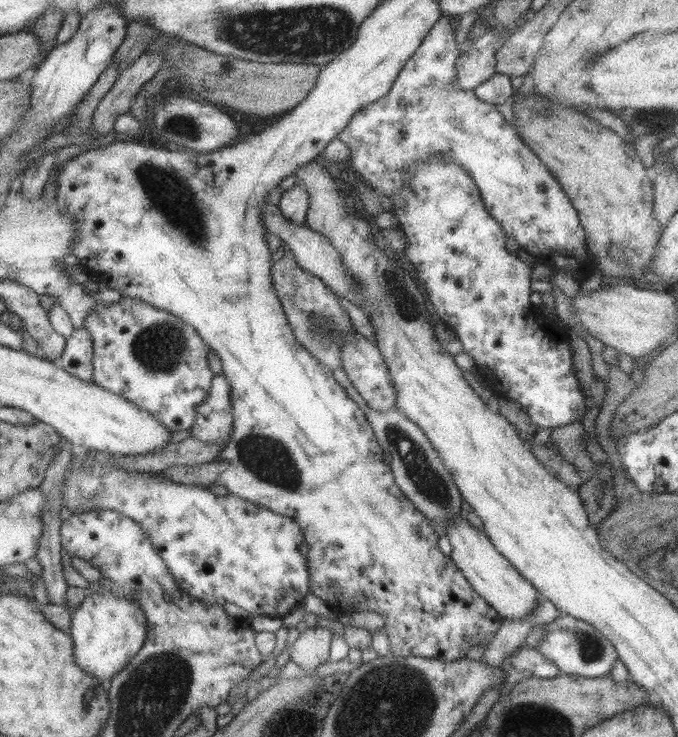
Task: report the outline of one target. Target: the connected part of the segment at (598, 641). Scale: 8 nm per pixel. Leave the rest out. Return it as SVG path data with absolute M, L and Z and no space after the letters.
M559 614L553 622L543 624L540 638L533 648L545 659L551 661L563 675L577 675L585 678L597 678L609 675L613 662L618 659L613 645L598 630L590 624L577 620L569 614Z

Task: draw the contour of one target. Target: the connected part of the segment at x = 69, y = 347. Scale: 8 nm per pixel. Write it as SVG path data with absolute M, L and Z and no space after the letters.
M69 329L64 350L54 365L83 382L92 382L92 351L92 338L87 329Z

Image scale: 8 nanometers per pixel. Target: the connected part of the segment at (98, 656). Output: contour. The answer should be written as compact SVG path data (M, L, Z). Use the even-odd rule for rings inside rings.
M86 593L80 605L71 611L69 631L75 665L108 686L113 675L121 672L143 646L147 621L145 613L133 597Z

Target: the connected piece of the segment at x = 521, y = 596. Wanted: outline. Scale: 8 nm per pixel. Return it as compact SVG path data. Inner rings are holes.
M455 516L455 518L449 518L445 526L445 537L452 546L449 554L451 561L469 581L471 588L489 603L502 620L515 622L531 616L533 608L537 606L537 598L541 596L537 589L495 550L483 530L471 526L462 516Z

